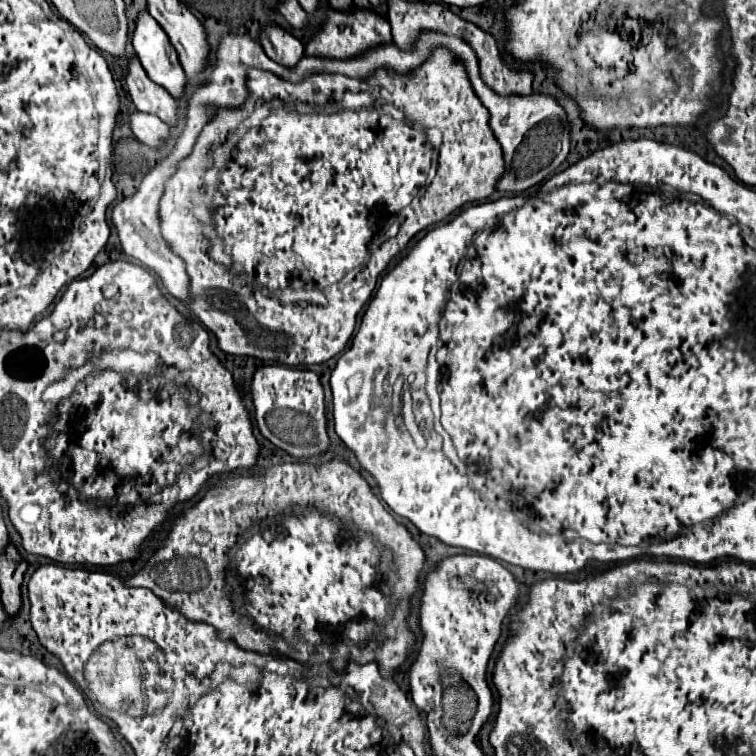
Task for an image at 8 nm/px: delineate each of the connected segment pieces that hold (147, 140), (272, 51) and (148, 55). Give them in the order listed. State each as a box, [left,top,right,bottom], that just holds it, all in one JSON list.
[[129,110,169,148],[259,24,303,66],[131,10,185,98]]

